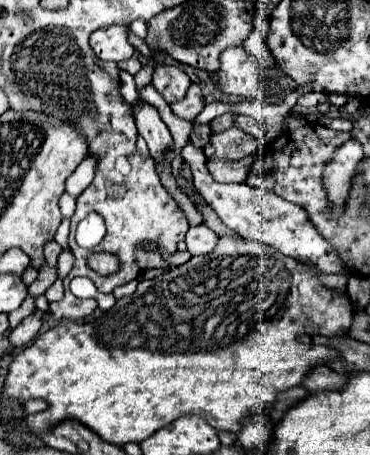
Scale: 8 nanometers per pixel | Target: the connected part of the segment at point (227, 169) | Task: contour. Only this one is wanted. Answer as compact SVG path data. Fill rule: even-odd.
M259 152L245 156L239 162L227 162L227 160L209 160L207 168L219 182L245 182L249 176L251 166L257 162Z

